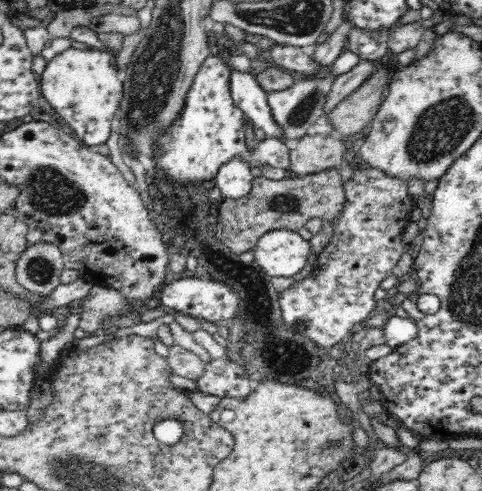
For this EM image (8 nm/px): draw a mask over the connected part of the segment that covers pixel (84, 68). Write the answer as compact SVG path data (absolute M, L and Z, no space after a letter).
M70 47L68 50L58 54L58 56L52 57L41 74L42 99L49 102L54 112L65 120L67 126L70 126L76 132L86 146L95 149L99 144L105 143L113 132L112 123L117 118L124 94L123 73L115 65L115 57L118 51L112 51L114 54L95 48L81 50Z

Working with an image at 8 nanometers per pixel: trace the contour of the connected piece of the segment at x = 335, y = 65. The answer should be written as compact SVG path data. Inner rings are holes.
M355 49L344 51L332 62L332 65L328 66L325 72L322 72L322 76L309 78L310 80L300 80L287 90L267 92L268 96L266 98L269 109L271 110L273 121L283 130L281 138L283 138L284 143L291 145L299 138L310 133L311 127L317 122L316 120L322 120L324 117L324 105L327 95L330 94L332 82L340 74L346 74L345 72L352 70L360 61L361 59Z

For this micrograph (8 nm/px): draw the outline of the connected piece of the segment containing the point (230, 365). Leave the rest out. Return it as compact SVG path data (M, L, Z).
M210 359L206 363L204 374L200 375L200 378L197 378L195 382L198 390L204 394L212 394L212 396L220 398L231 396L237 400L246 398L252 392L255 384L252 382L246 367L231 359Z

